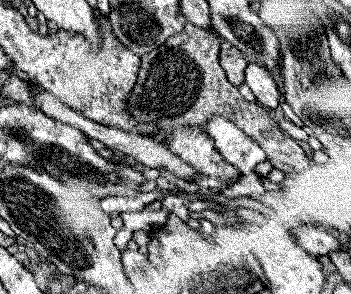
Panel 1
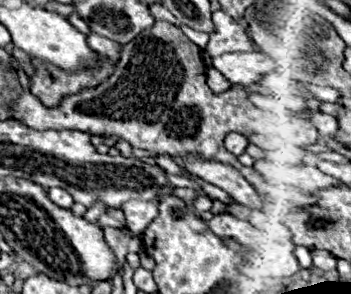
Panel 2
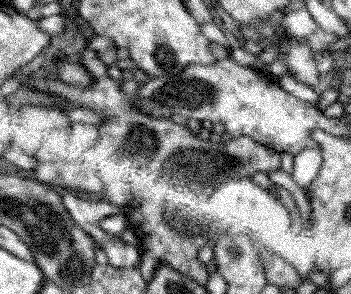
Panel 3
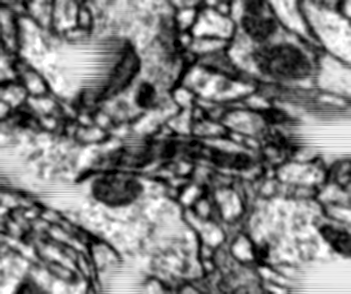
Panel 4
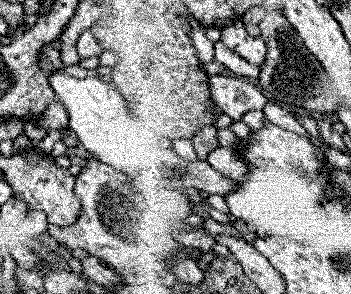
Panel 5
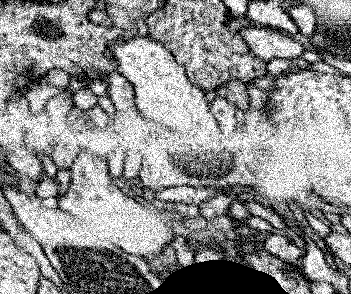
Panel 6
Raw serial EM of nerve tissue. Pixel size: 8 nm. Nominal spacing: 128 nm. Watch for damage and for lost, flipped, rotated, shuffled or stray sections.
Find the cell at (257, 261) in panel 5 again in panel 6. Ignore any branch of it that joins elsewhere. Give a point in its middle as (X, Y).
(347, 247)

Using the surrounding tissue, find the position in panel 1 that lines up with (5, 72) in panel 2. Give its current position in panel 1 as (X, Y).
(38, 53)

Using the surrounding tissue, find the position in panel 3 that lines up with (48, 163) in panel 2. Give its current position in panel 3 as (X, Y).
(272, 107)

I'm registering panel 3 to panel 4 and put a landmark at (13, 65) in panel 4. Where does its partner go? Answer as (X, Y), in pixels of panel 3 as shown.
(276, 200)

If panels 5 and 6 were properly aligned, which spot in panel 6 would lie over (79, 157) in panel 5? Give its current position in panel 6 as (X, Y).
(124, 106)

